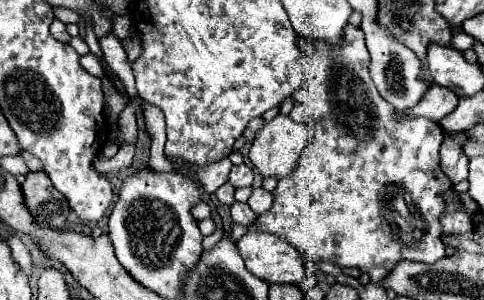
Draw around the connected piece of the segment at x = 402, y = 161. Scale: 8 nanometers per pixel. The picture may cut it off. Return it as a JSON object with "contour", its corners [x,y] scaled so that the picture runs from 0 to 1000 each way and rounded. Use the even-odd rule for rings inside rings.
{"contour":[[[715,80],[707,140],[694,153],[669,133],[640,147],[649,167],[628,167],[628,127],[612,127],[612,153],[636,207],[636,260],[628,260],[612,313],[603,313],[607,360],[599,387],[645,427],[645,493],[632,487],[607,573],[574,600],[566,687],[537,713],[512,773],[562,773],[599,807],[632,867],[682,873],[702,893],[736,887],[760,907],[764,933],[777,947],[785,947],[798,907],[826,867],[897,880],[921,853],[909,800],[909,720],[917,707],[913,647],[934,620],[909,560],[913,420],[872,387],[839,400],[818,393],[818,367],[781,313],[764,260],[764,180],[744,87]]]}

